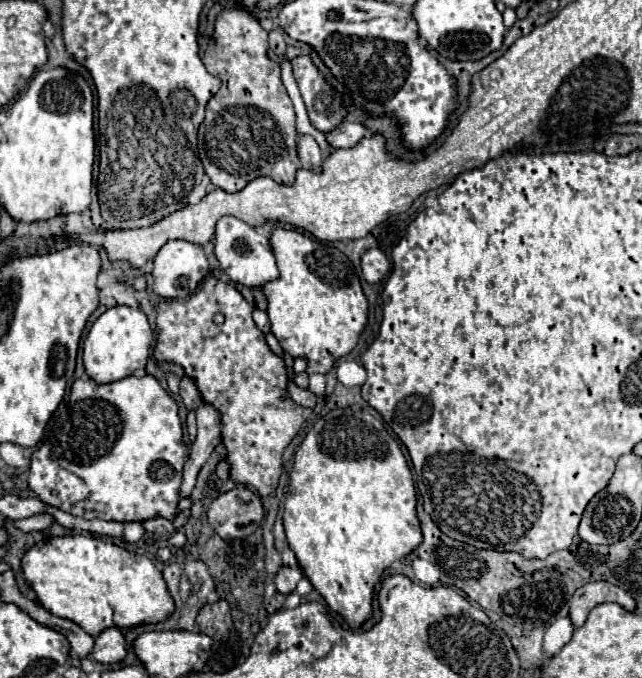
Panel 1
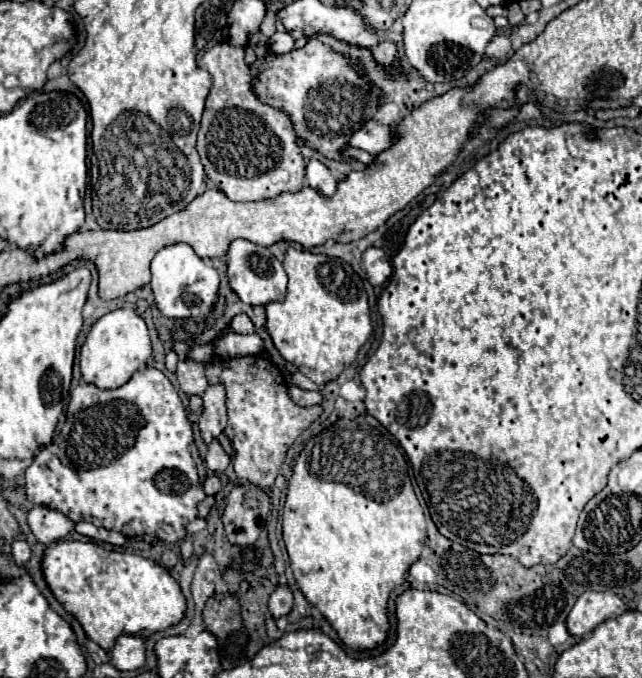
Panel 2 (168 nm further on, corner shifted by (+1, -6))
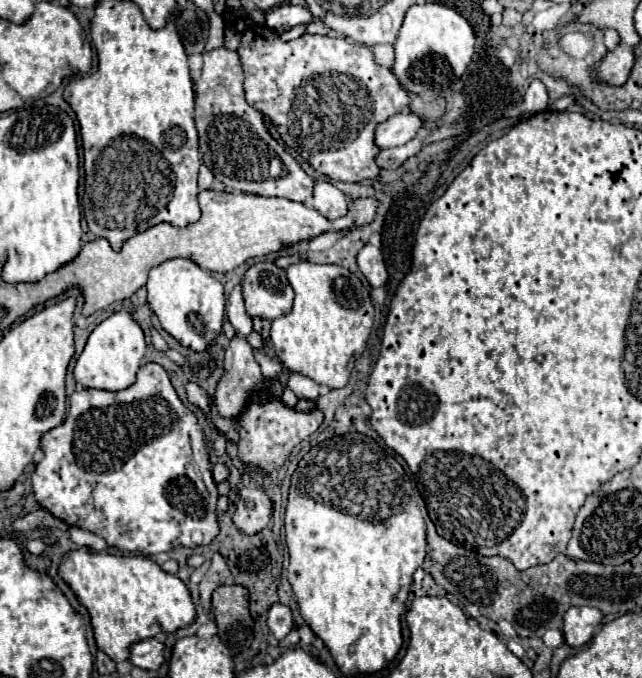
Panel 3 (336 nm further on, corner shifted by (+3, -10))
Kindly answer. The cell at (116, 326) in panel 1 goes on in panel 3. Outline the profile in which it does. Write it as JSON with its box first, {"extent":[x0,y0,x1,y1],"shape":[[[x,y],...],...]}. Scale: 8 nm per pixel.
{"extent":[74,312,146,390],"shape":[[[116,312],[104,322],[100,322],[94,332],[90,334],[82,354],[78,356],[74,368],[74,380],[86,388],[100,388],[100,390],[124,390],[136,380],[136,372],[142,366],[142,358],[146,352],[144,332],[132,320],[128,312]]]}

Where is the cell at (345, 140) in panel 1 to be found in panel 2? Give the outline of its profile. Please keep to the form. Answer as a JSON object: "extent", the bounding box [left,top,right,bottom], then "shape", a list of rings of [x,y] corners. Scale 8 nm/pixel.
{"extent":[348,120,394,156],"shape":[[[368,120],[360,130],[356,130],[350,136],[348,144],[352,148],[366,150],[368,154],[374,156],[374,154],[386,150],[392,142],[394,142],[394,136],[392,136],[392,128],[390,126],[382,126],[376,120]]]}

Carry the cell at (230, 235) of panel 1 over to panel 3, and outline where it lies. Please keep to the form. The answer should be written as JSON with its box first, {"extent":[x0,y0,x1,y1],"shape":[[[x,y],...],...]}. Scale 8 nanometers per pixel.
{"extent":[242,262,294,320],"shape":[[[258,262],[252,268],[248,268],[248,272],[244,274],[242,286],[244,286],[246,310],[252,318],[258,316],[258,318],[274,320],[274,318],[280,318],[292,310],[294,290],[292,290],[290,282],[286,280],[286,272],[282,268],[278,268],[274,262]]]}

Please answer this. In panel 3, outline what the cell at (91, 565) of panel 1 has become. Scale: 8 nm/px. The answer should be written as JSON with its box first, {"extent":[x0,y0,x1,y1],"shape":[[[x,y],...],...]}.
{"extent":[60,548,196,662],"shape":[[[78,548],[64,556],[60,576],[88,608],[96,644],[114,662],[126,660],[132,644],[158,634],[174,634],[178,628],[192,624],[196,618],[188,586],[178,576],[164,572],[150,558],[116,556]]]}

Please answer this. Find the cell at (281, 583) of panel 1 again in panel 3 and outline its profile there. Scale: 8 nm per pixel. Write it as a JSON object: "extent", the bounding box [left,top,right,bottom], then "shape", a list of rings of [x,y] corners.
{"extent":[268,604,292,640],"shape":[[[274,604],[268,612],[268,628],[274,634],[276,640],[286,638],[286,634],[292,630],[292,612],[288,606]]]}

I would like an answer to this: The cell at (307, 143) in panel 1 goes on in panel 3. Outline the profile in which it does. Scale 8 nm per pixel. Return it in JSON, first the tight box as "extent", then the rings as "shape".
{"extent":[314,178,348,220],"shape":[[[320,178],[314,184],[314,208],[328,220],[336,220],[346,216],[348,200],[346,196],[334,188],[326,178]]]}

